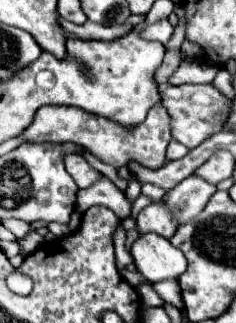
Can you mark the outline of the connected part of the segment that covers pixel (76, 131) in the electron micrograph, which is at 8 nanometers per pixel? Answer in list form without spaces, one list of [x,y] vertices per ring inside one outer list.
[[[42,106],[36,114],[32,124],[20,134],[26,142],[42,144],[42,142],[52,142],[52,144],[64,144],[64,142],[74,142],[84,148],[88,148],[100,162],[110,164],[114,168],[124,166],[128,160],[136,160],[148,168],[160,168],[166,162],[166,146],[172,138],[170,134],[170,116],[166,108],[154,106],[148,112],[148,118],[132,126],[130,130],[120,126],[118,122],[112,122],[104,116],[88,114],[82,108],[74,106]]]

